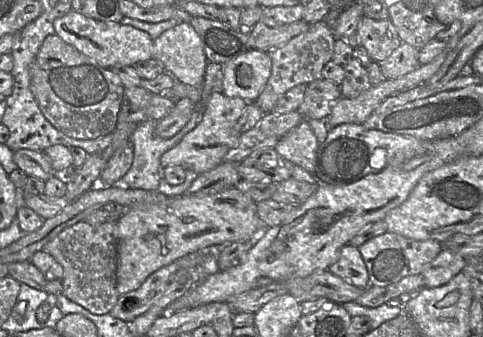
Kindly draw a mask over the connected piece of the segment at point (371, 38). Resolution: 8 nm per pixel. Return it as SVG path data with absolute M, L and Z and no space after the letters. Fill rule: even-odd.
M363 15L356 33L371 60L378 63L386 59L402 42L389 18L375 20Z

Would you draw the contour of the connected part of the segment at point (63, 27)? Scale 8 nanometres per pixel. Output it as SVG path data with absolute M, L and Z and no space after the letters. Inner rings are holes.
M71 10L54 21L55 34L104 68L135 65L153 58L154 39L142 30L120 22L102 21Z

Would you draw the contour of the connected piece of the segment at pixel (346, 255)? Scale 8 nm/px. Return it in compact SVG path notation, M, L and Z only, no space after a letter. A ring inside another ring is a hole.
M351 244L341 248L339 259L327 270L359 288L366 289L370 285L368 271L359 249Z

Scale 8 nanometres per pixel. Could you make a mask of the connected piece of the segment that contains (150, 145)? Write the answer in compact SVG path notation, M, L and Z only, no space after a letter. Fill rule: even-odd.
M174 79L174 88L176 90L176 96L171 99L176 103L180 98L187 97L196 104L196 110L194 111L187 124L183 127L183 129L169 139L163 139L156 135L155 127L157 120L148 119L147 121L138 123L130 139L134 149L132 165L128 172L122 177L120 181L121 185L132 189L160 191L168 197L173 197L184 194L188 190L192 182L198 177L199 174L197 174L196 172L192 170L186 170L186 179L179 185L170 185L163 179L164 169L162 168L160 163L161 156L169 149L176 146L188 132L193 130L200 122L203 114L201 87L191 86Z

